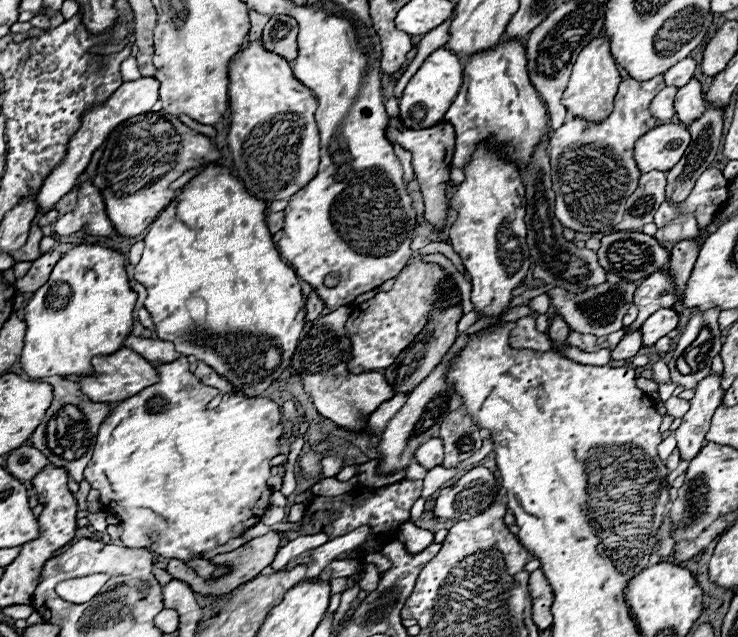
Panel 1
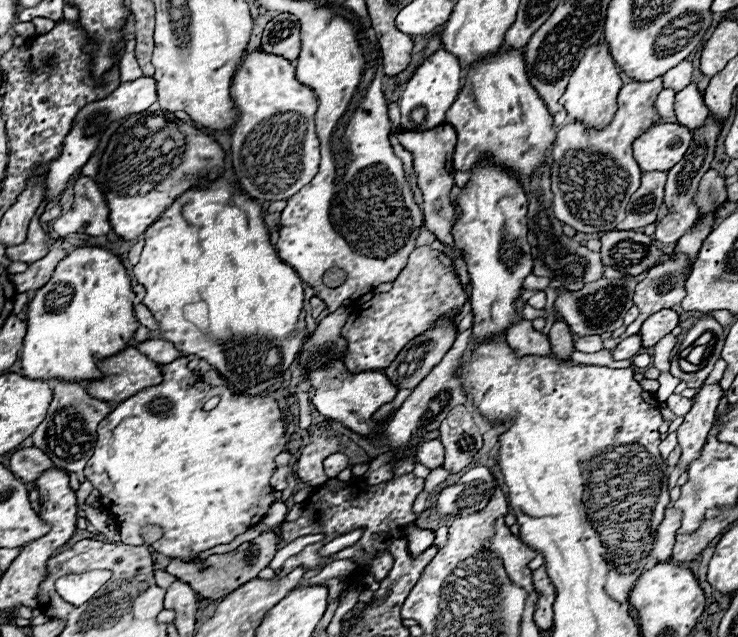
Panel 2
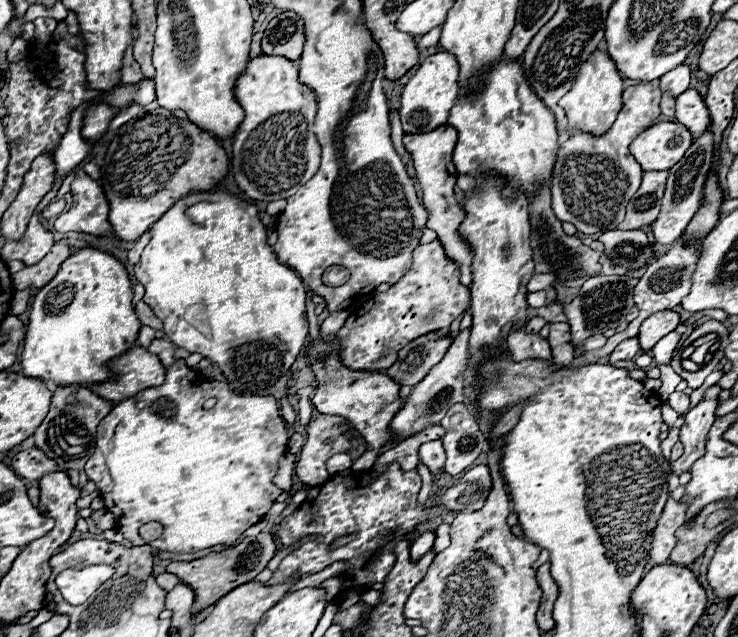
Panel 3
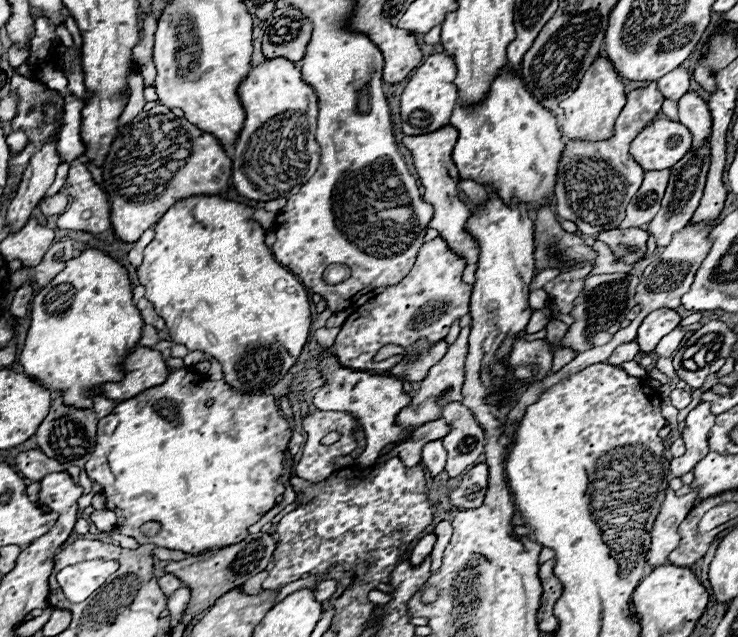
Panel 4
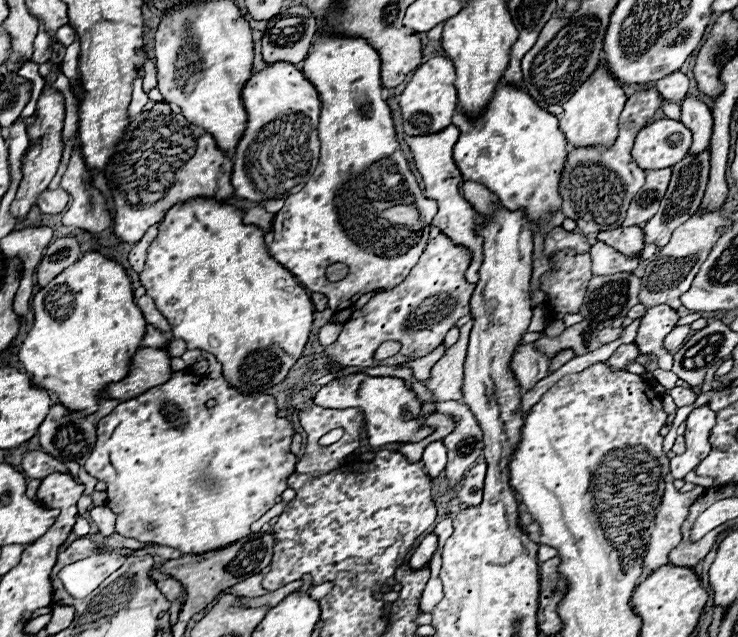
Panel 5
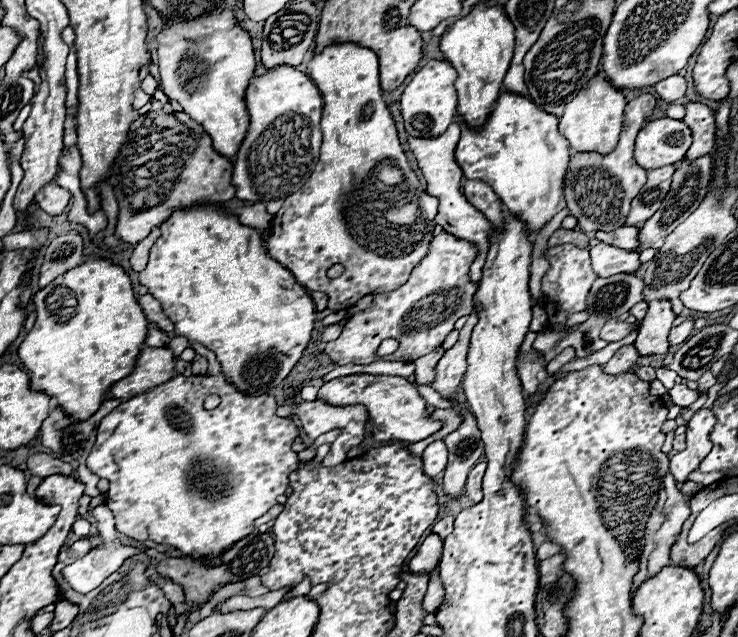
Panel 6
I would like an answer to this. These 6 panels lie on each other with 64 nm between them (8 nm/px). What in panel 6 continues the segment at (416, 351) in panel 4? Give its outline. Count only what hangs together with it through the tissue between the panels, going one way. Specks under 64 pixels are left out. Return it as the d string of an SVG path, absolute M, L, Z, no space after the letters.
M438 348L432 354L426 354L424 358L414 360L416 382L424 382L424 384L430 384L432 382L432 378L434 378L434 366L442 358L442 354L444 354L444 348Z

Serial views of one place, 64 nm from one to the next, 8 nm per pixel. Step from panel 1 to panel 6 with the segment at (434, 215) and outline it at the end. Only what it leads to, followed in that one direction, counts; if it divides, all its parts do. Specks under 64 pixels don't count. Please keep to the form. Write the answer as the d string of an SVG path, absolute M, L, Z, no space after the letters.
M452 122L444 134L440 134L436 138L412 138L410 136L408 144L410 144L410 150L414 152L414 156L418 160L418 168L422 170L422 174L426 178L426 192L440 200L440 208L438 208L438 214L436 214L434 222L438 226L442 226L444 232L456 236L458 240L466 240L466 242L470 242L478 248L478 256L472 262L472 268L470 268L470 274L468 274L472 282L478 282L482 278L482 266L484 266L486 252L488 252L488 234L492 232L492 224L460 192L462 170L460 170L460 166L456 164L456 158L454 158L458 138L460 138L460 126L456 126Z

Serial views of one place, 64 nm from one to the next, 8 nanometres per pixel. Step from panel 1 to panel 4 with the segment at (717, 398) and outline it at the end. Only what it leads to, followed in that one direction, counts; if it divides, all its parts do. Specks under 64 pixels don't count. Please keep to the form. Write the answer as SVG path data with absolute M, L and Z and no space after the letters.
M700 402L688 416L686 428L682 430L682 440L686 444L686 454L670 462L670 472L680 478L686 472L692 472L692 466L708 454L708 432L714 426L714 414L710 412L710 402Z

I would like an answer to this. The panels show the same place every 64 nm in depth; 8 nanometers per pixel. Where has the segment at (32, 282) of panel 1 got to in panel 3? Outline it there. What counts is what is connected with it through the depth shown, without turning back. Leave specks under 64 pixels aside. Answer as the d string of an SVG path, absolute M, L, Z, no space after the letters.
M56 242L52 246L52 250L34 266L26 266L24 270L12 274L12 284L16 290L24 290L24 288L42 288L46 286L54 276L56 270L60 268L60 262L64 262L64 258L68 258L72 252L66 244Z

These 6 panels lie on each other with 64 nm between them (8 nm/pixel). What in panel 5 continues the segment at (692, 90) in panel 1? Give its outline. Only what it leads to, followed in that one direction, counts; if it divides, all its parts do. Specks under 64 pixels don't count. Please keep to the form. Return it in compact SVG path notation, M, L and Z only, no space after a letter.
M686 96L682 100L680 120L694 134L694 140L692 140L692 146L690 146L690 154L698 154L700 150L706 150L710 146L710 136L712 136L712 114L710 114L710 108L702 100L698 100L696 96Z

